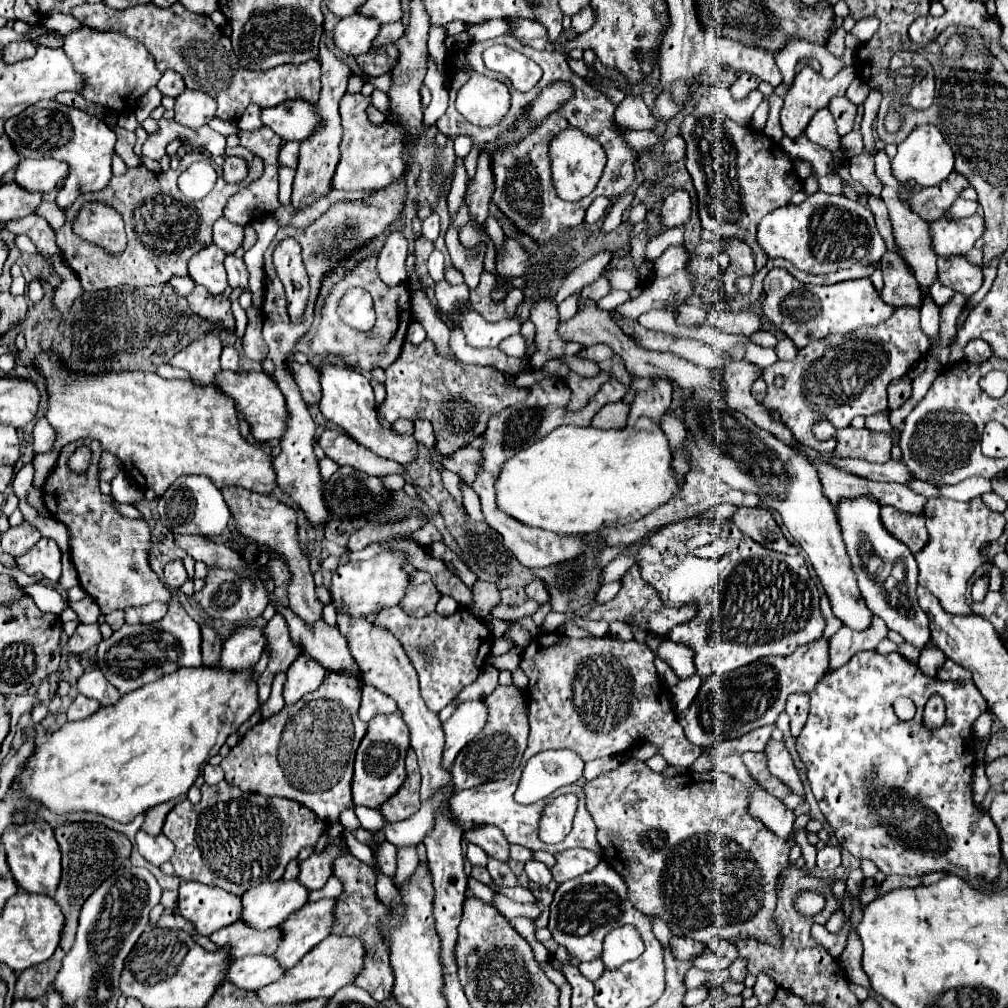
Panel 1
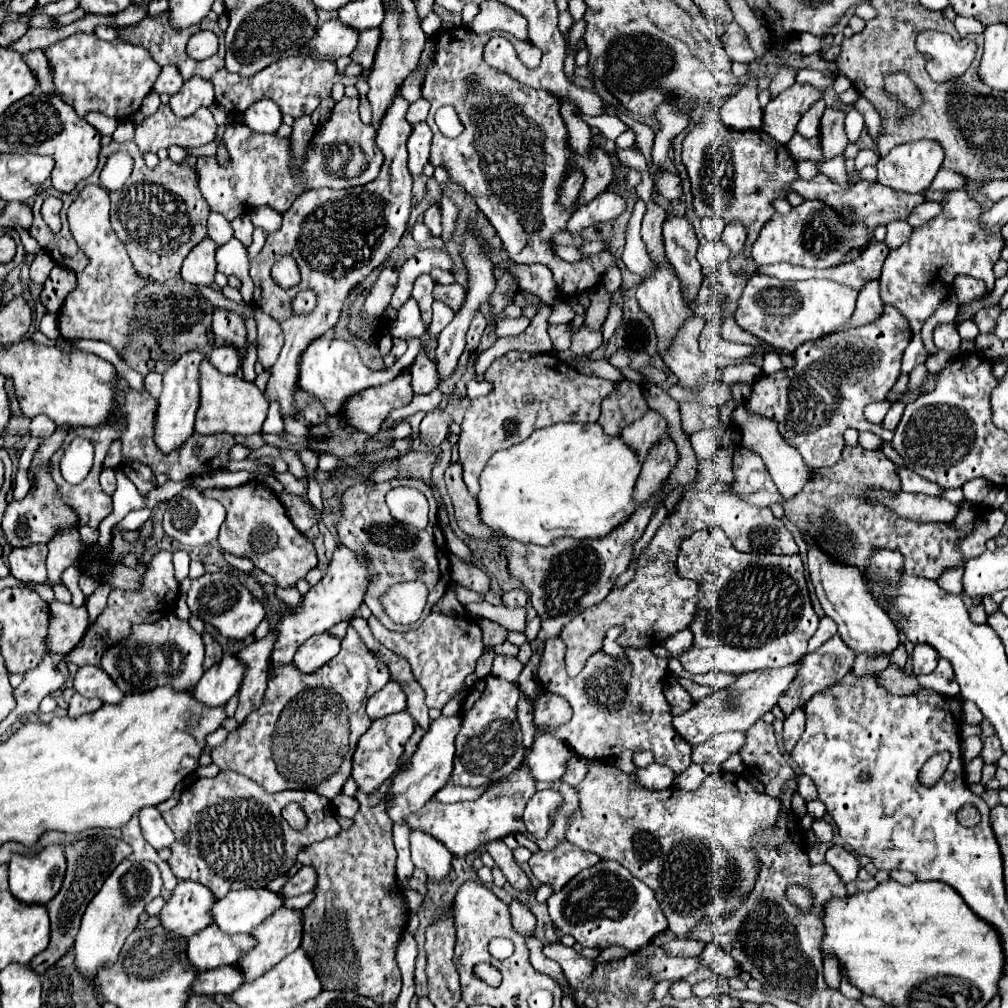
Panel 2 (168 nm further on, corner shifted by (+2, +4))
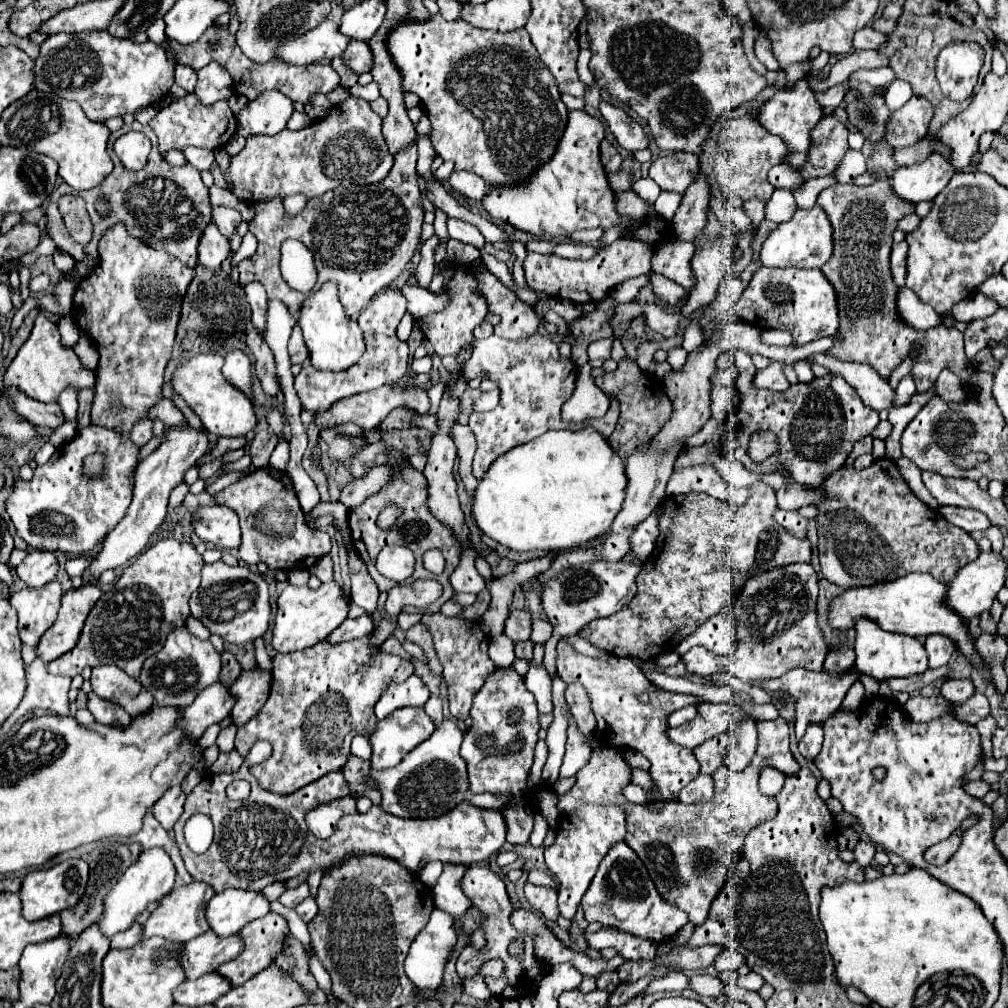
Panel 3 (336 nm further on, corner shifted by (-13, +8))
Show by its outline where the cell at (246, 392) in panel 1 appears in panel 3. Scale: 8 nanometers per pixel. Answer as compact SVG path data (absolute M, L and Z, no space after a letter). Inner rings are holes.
M200 354L192 358L190 362L186 362L184 366L176 368L172 376L172 388L194 410L194 414L202 420L208 432L218 434L218 436L244 436L256 426L254 406L238 388L226 382L220 368L222 368L222 356Z

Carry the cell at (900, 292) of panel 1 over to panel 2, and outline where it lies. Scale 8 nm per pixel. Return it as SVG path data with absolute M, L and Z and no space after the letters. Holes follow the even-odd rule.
M965 188L953 190L945 198L945 214L915 228L909 242L889 252L879 278L881 300L895 306L905 318L909 318L913 332L919 332L923 322L949 296L953 278L957 274L971 274L973 278L981 278L987 286L987 293L983 297L965 303L965 307L975 301L985 300L993 292L993 264L997 262L1003 248L1003 238L1001 234L991 234L979 228L979 214L981 206L967 194Z

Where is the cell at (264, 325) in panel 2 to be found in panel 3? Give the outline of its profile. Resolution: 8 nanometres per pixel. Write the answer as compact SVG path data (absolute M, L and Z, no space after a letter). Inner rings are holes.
M294 326L292 330L292 336L290 336L290 342L288 342L288 352L290 352L290 360L292 364L302 364L304 360L310 358L310 352L304 344L304 338L302 338L302 332L298 326Z

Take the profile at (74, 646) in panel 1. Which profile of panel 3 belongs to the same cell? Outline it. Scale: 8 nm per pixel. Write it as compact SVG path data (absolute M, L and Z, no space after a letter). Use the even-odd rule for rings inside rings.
M96 584L66 592L56 622L44 632L36 646L36 656L44 662L52 662L64 652L68 652L68 648L72 648L72 644L76 644L80 636L84 616L88 616L92 604L96 604L100 594L100 586Z

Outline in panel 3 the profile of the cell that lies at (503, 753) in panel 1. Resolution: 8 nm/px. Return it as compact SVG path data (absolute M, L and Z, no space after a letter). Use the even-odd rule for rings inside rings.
M512 666L496 668L476 694L470 718L474 724L462 742L462 758L468 762L470 792L520 796L526 788L540 730L536 698L526 688L524 678L518 676Z

